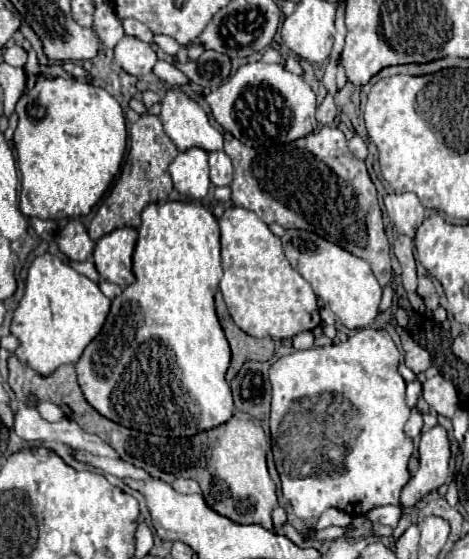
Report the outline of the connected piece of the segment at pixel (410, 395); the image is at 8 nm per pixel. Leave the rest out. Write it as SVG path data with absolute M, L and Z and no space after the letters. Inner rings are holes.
M419 381L407 383L407 405L409 405L409 407L415 407L419 395L421 395L421 383L419 383Z

